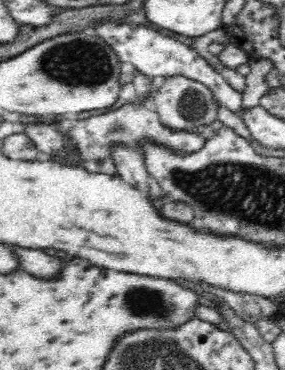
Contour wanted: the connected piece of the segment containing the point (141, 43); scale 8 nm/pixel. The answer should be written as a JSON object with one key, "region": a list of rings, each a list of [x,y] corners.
{"region":[[[101,20],[95,27],[92,27],[95,35],[99,35],[113,50],[117,52],[119,61],[123,65],[131,64],[139,72],[147,74],[156,80],[162,80],[174,75],[187,76],[189,79],[198,81],[209,87],[214,96],[233,112],[236,112],[243,101],[243,91],[233,89],[225,77],[215,71],[209,60],[204,58],[199,52],[192,49],[189,45],[163,35],[161,31],[155,31],[143,23],[121,23],[119,20]]]}

